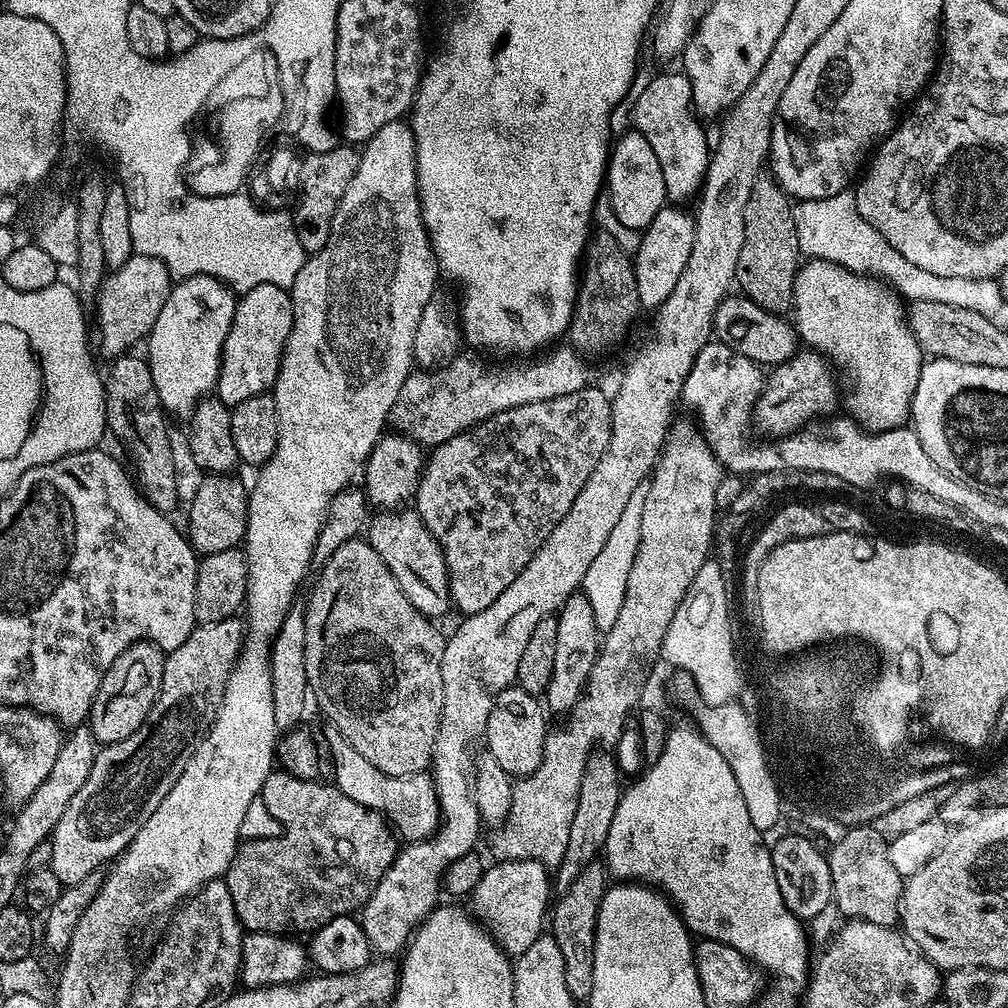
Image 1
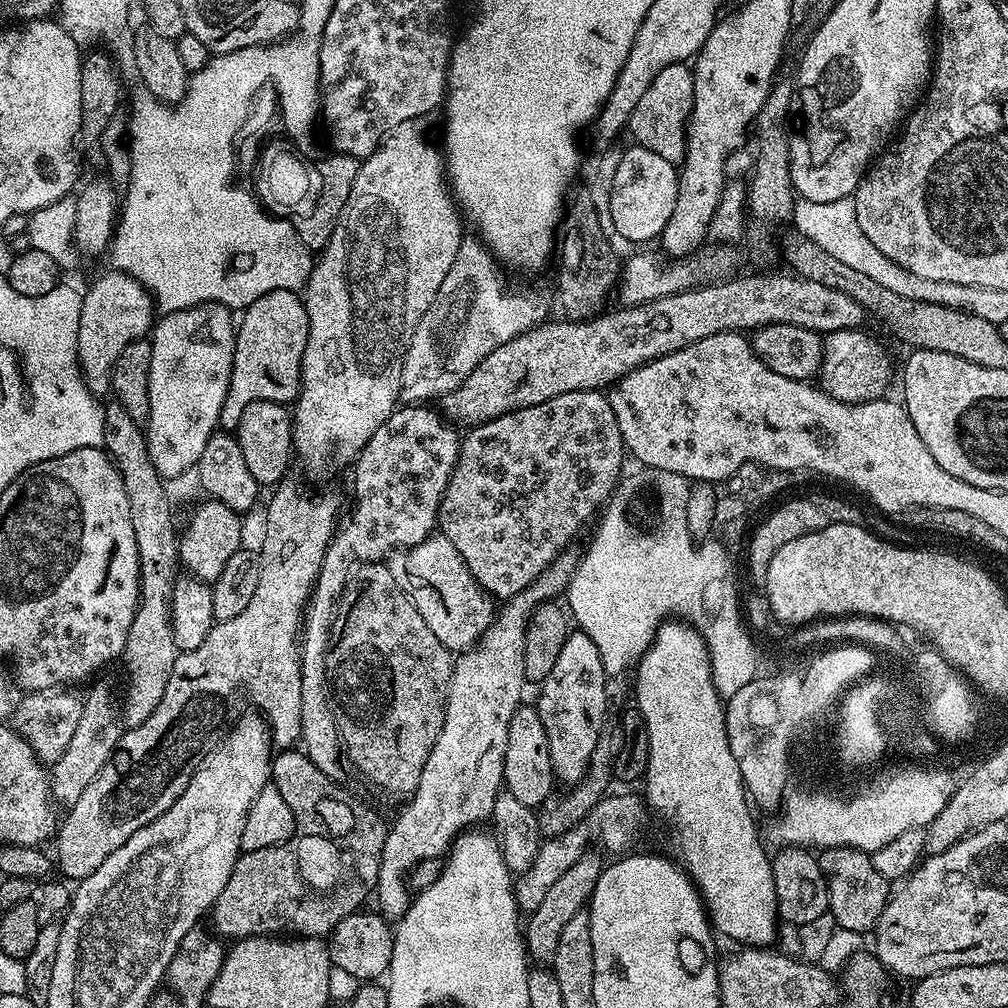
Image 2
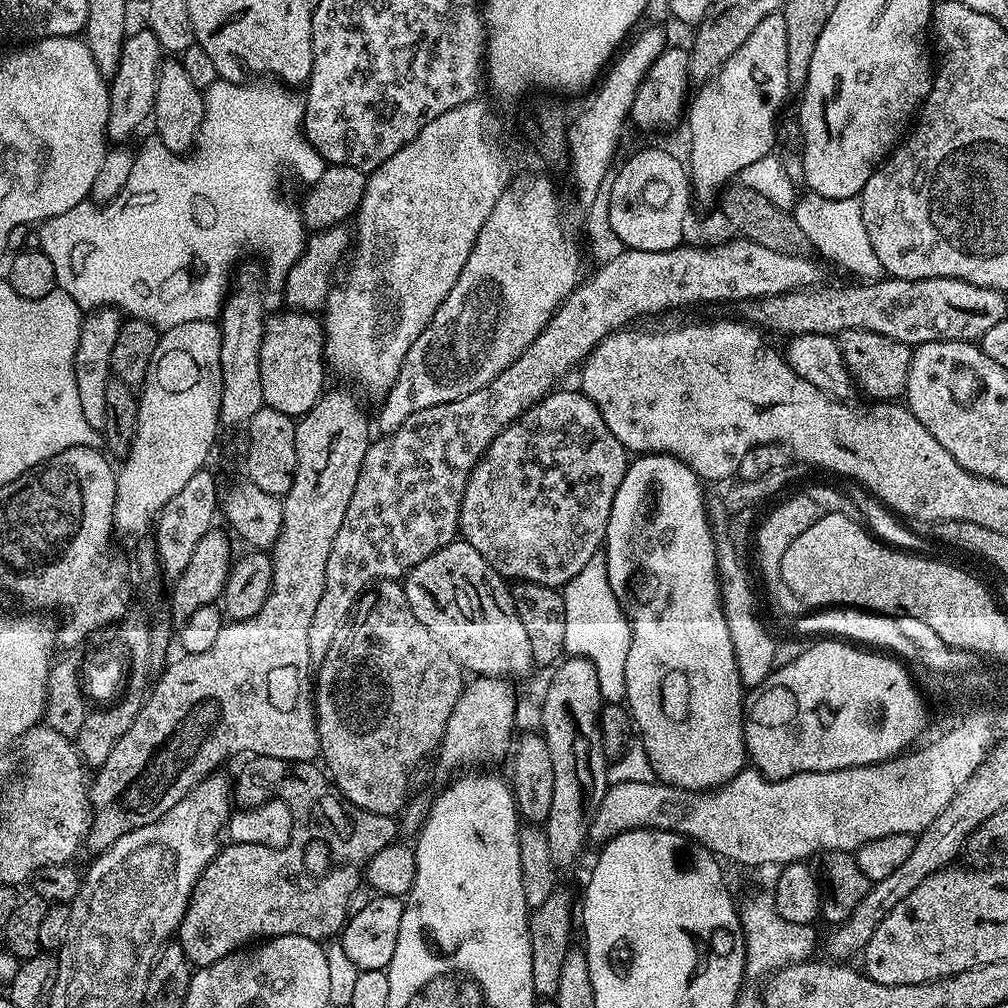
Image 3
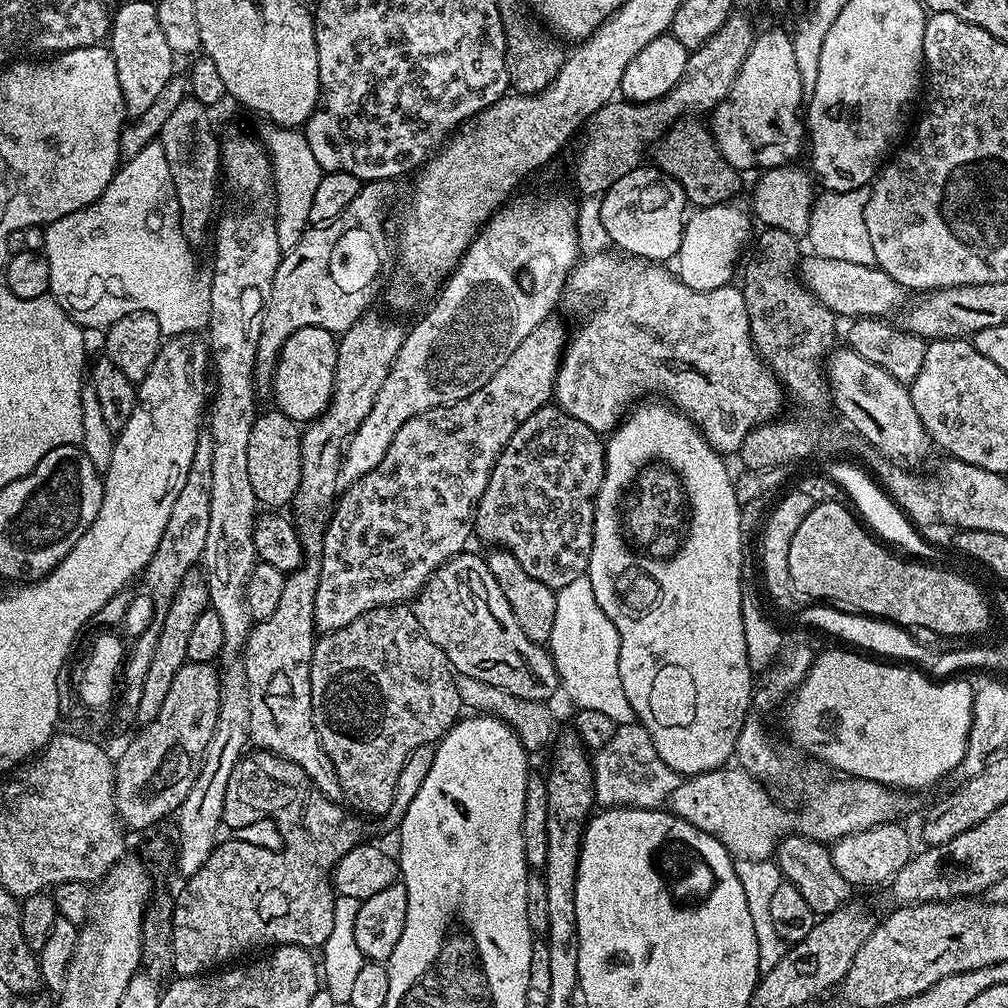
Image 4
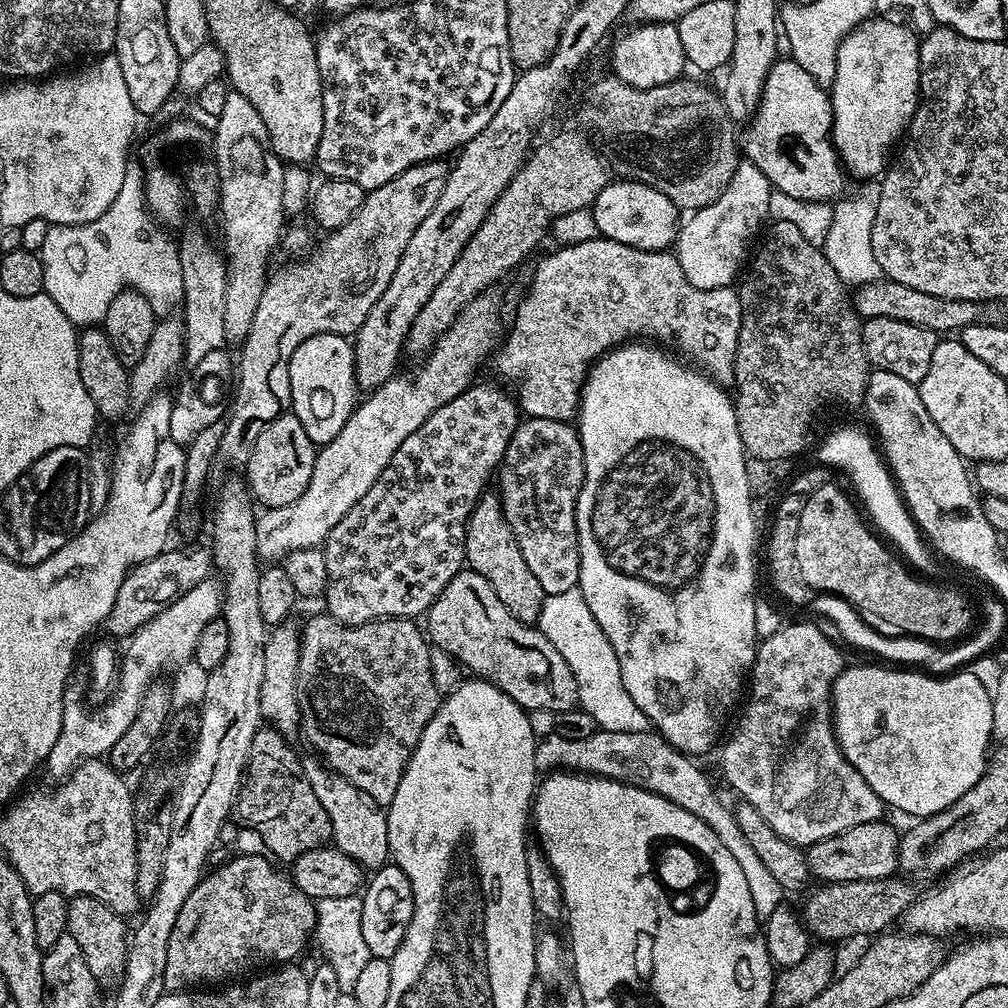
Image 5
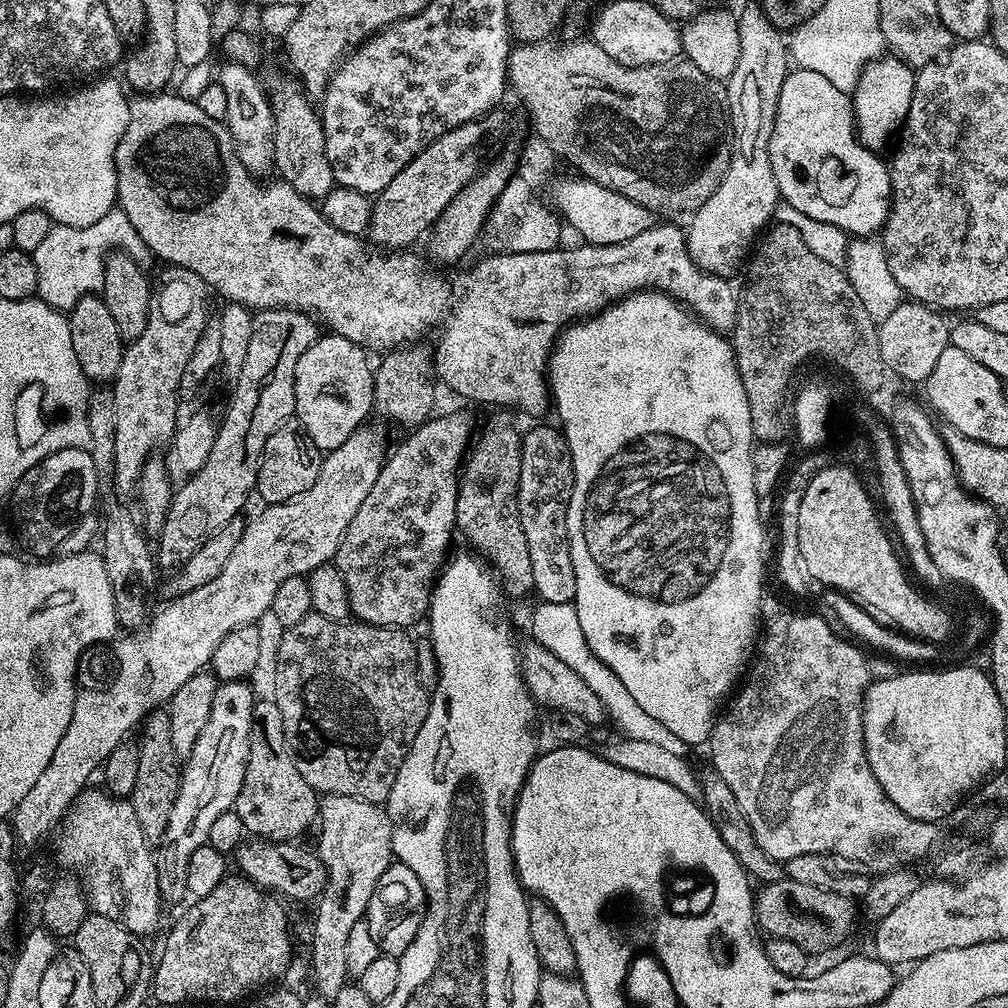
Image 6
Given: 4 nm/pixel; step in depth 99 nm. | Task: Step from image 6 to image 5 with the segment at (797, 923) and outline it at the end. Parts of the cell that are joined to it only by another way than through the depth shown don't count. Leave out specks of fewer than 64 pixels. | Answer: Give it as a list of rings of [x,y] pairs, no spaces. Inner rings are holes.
[[[895,875],[885,880],[855,880],[841,884],[821,883],[820,888],[813,887],[807,893],[808,901],[802,908],[802,919],[809,933],[816,936],[817,941],[848,940],[851,936],[875,937],[885,930],[891,929],[895,920],[899,921],[908,907],[912,905],[913,897],[908,896],[908,888]]]

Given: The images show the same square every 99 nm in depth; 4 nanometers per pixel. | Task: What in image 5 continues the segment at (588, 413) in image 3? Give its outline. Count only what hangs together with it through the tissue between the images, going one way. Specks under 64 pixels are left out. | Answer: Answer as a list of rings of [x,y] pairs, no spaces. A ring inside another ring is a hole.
[[[524,418],[516,428],[516,433],[510,438],[510,446],[504,451],[504,462],[498,469],[498,480],[500,476],[500,505],[504,511],[506,522],[510,522],[510,530],[514,530],[514,538],[518,542],[518,550],[522,550],[522,558],[526,558],[526,566],[538,578],[545,597],[556,594],[563,594],[566,590],[577,587],[580,582],[580,543],[578,542],[578,526],[576,525],[576,507],[578,496],[584,485],[584,455],[582,454],[582,442],[580,433],[569,421],[555,420],[554,418]]]

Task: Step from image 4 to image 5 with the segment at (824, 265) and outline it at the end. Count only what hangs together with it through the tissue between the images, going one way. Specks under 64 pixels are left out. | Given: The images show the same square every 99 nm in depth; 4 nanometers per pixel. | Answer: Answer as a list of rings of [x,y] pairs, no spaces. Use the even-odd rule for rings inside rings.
[[[887,278],[878,279],[873,284],[859,285],[854,292],[854,303],[861,317],[898,318],[898,322],[926,326],[926,330],[934,330],[938,334],[948,334],[951,328],[959,330],[971,324],[999,324],[1002,320],[999,303],[938,298],[938,294],[922,294],[922,290],[913,290],[910,286],[902,286],[902,282]]]

